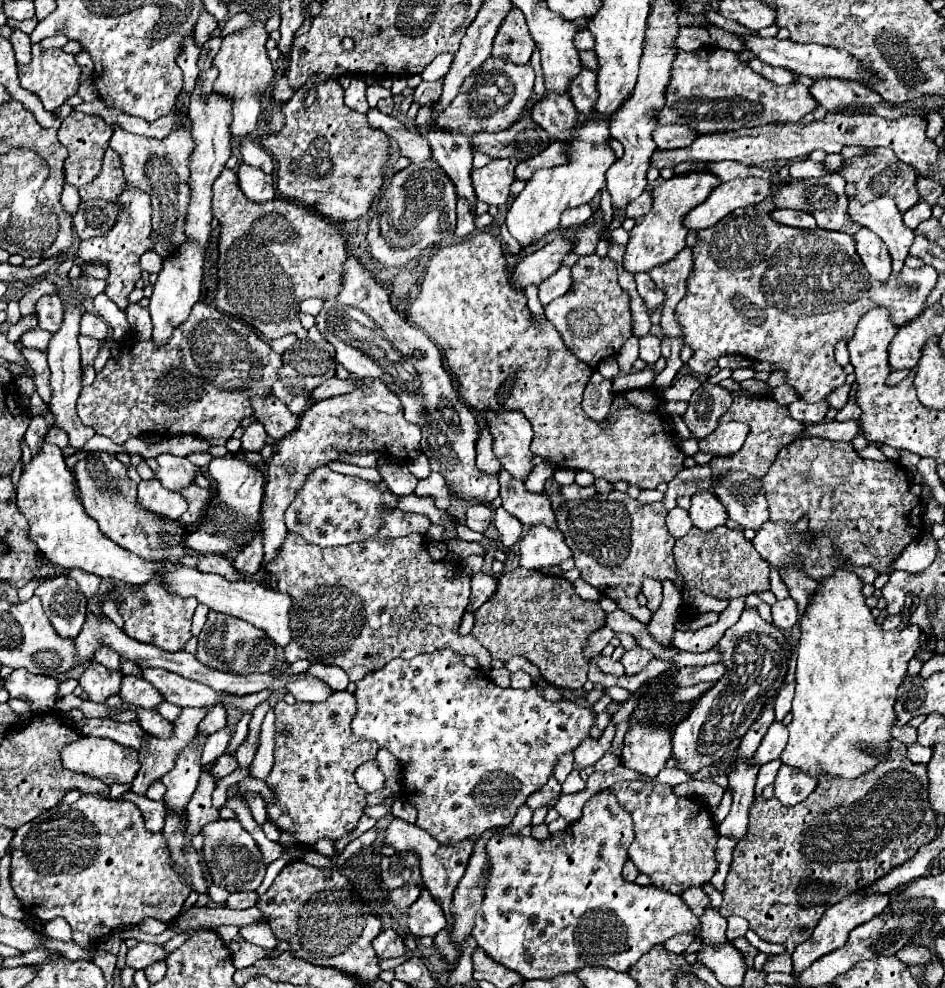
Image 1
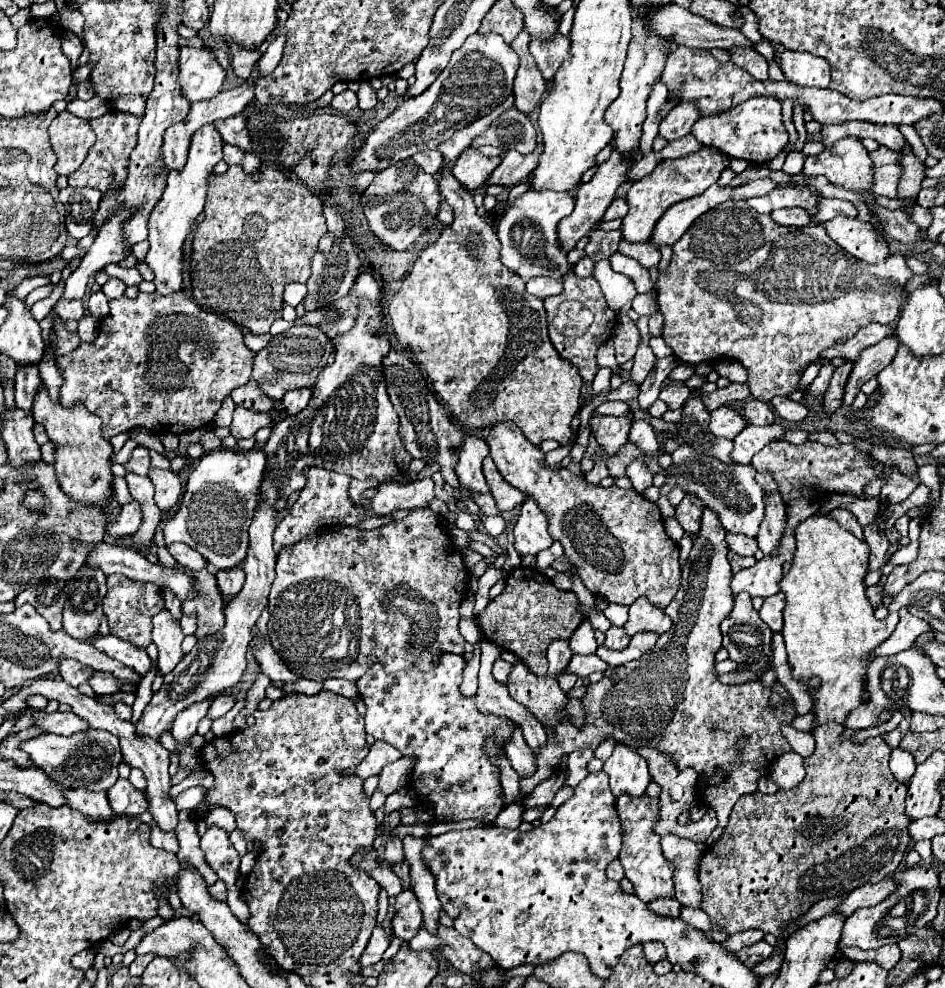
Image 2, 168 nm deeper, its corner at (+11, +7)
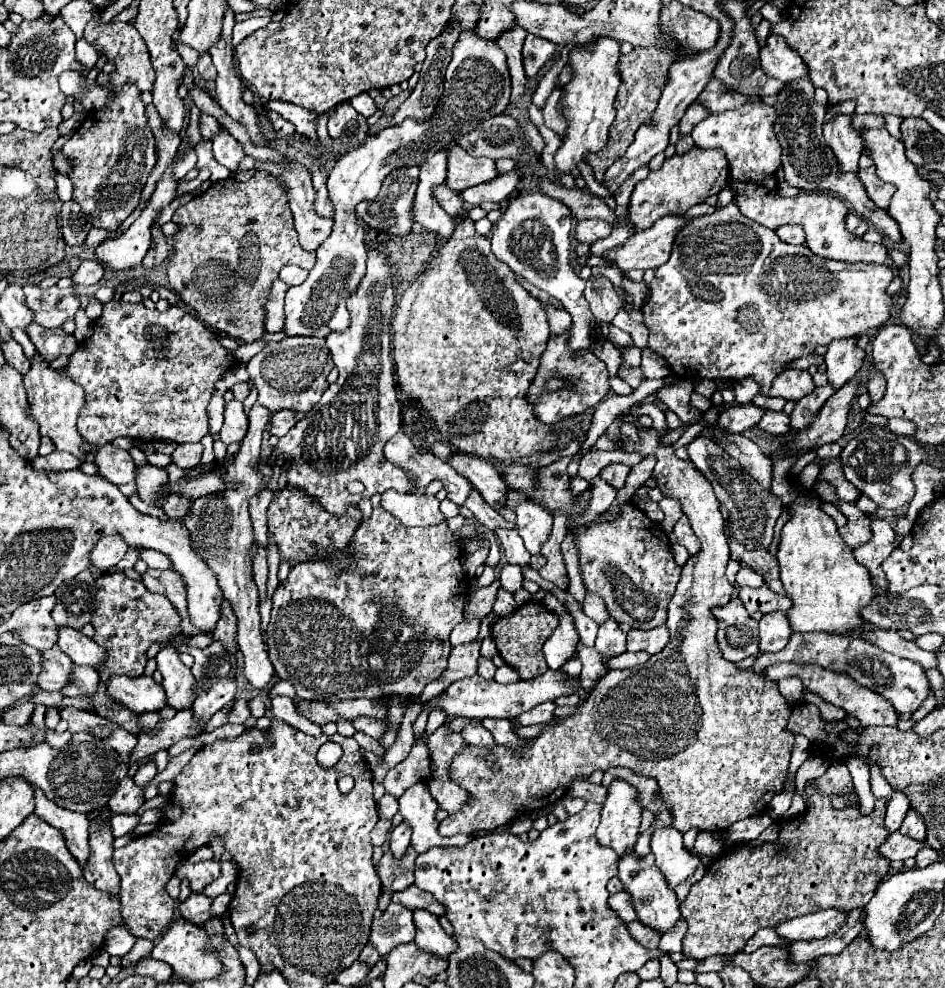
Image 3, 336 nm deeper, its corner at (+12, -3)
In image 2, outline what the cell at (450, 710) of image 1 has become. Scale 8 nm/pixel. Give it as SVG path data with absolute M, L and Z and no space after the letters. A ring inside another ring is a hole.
M440 653L438 663L432 671L420 671L412 667L400 673L386 673L384 665L372 665L372 669L368 669L368 673L364 673L364 677L356 681L356 687L366 703L366 733L378 741L390 743L402 755L414 757L416 765L410 777L410 787L418 793L418 799L422 803L432 805L434 817L446 821L478 819L488 823L494 821L504 809L504 793L500 791L500 769L496 769L484 745L488 739L494 739L498 757L504 757L504 745L508 743L508 737L512 737L512 733L516 731L516 723L508 717L480 713L476 707L476 695L464 697L460 693L464 667L464 657L454 653Z

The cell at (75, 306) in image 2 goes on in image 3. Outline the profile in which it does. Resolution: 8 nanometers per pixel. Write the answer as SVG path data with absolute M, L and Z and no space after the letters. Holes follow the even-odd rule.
M25 285L25 303L35 313L35 323L55 329L61 327L67 319L73 319L79 309L79 297L73 289L39 289L39 285Z

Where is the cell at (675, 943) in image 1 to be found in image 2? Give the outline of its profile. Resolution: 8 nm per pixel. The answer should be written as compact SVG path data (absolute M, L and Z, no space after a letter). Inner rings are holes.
M648 941L648 943L644 943L644 955L650 963L658 963L658 961L666 959L666 949L664 949L664 945L660 945L660 941L658 943Z

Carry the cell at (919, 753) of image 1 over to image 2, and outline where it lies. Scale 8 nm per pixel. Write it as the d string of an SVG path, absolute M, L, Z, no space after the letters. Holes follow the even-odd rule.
M896 747L892 751L892 757L890 757L890 769L892 769L892 773L896 775L898 781L908 783L910 777L914 775L914 769L916 769L914 755L910 751L904 751L904 749Z

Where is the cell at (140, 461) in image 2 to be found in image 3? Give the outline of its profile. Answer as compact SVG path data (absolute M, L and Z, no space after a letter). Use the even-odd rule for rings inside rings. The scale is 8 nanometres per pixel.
M83 441L83 451L93 453L93 463L97 465L97 473L103 475L109 483L123 485L135 481L135 463L131 455L123 449L117 449L113 443L107 443L103 447L91 447L91 443Z

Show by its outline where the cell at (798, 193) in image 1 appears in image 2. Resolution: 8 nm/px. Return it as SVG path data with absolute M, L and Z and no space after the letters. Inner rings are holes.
M820 195L820 201L816 205L816 217L812 217L814 223L824 223L834 219L836 215L846 215L846 217L856 217L858 211L850 201L842 199L826 199Z

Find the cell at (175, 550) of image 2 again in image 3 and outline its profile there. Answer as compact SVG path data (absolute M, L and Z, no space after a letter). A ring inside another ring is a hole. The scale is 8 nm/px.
M143 549L139 553L139 557L151 567L151 569L171 569L171 561L167 555L159 553L159 551L151 551L151 549Z

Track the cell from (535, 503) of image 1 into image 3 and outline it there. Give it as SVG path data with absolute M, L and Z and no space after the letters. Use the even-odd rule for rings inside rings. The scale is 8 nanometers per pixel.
M455 453L449 463L453 465L453 469L459 475L463 475L465 479L469 479L473 483L473 487L481 493L481 497L493 509L499 511L503 507L503 503L499 503L499 501L507 493L507 485L491 461L473 459L471 455L465 455L465 453Z

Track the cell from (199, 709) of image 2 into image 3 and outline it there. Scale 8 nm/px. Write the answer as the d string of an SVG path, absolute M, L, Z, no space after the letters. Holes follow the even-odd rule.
M225 677L217 679L205 693L201 693L193 703L193 715L201 721L209 721L219 709L223 709L229 701L235 699L235 679Z

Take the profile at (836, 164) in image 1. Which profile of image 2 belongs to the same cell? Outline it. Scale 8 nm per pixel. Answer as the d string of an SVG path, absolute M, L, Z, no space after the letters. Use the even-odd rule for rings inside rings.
M846 137L846 139L840 139L836 141L832 147L824 149L820 155L810 155L806 157L806 163L804 163L804 175L808 173L822 173L828 177L828 181L836 187L842 187L842 189L848 189L856 195L860 195L866 203L866 207L870 209L870 225L876 229L878 237L882 237L886 243L888 243L888 237L884 233L884 223L882 219L878 217L878 213L874 211L874 197L872 197L872 161L868 157L868 151L862 147L862 143L856 139L856 137Z

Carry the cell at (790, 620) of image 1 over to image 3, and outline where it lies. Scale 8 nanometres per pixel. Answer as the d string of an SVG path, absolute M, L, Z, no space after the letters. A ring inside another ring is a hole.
M767 613L759 621L759 649L763 653L777 653L787 645L791 633L785 613Z

